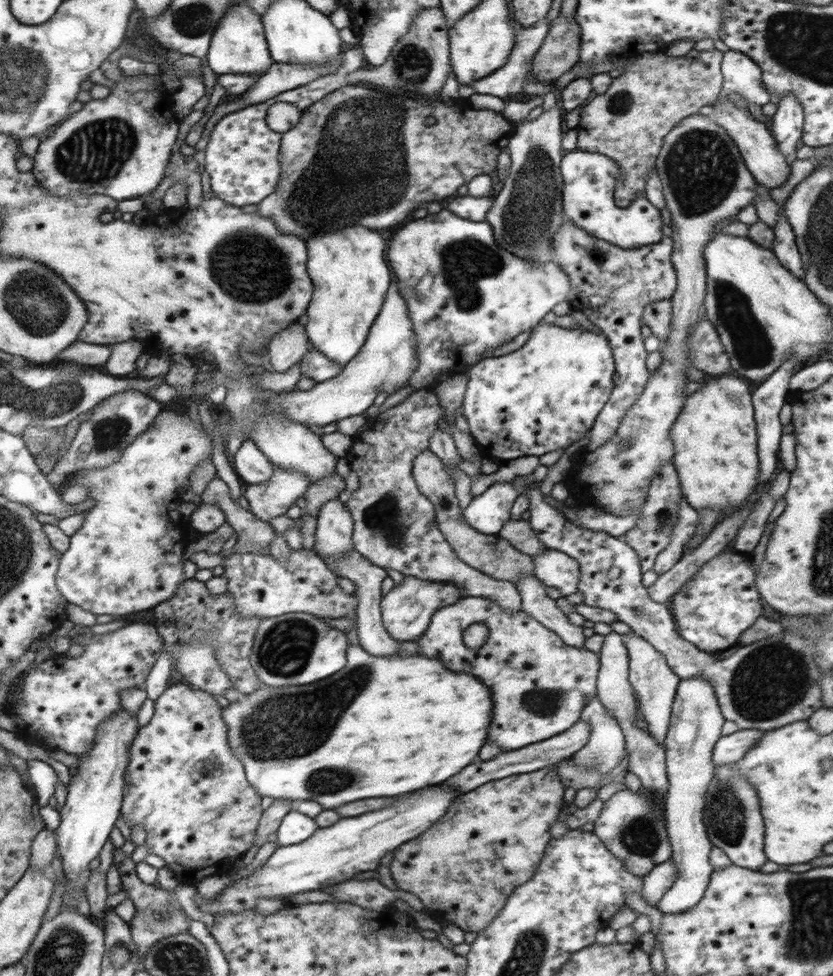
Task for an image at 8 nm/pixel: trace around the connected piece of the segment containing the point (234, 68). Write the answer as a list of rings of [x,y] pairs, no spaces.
[[[245,1],[234,4],[226,10],[214,35],[209,46],[208,66],[218,76],[221,74],[242,74],[261,77],[275,63],[268,48],[260,15],[252,5],[246,4]]]

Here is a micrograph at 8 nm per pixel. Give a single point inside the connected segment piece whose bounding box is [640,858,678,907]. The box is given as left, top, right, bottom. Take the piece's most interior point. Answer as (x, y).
(657, 881)

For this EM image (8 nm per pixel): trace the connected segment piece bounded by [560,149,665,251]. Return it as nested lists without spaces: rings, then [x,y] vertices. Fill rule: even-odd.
[[[580,149],[570,151],[562,157],[560,173],[564,179],[562,206],[566,218],[572,220],[574,226],[590,233],[592,237],[628,251],[657,244],[665,238],[660,211],[646,196],[638,196],[626,205],[616,202],[614,189],[618,164],[608,156]]]

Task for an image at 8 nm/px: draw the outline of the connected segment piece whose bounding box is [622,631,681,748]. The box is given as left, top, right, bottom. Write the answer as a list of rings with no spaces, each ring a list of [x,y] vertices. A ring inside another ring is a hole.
[[[633,631],[622,634],[622,638],[626,649],[628,649],[629,681],[637,697],[639,716],[644,724],[643,728],[655,740],[656,745],[664,748],[672,719],[672,704],[674,704],[681,678],[668,666],[665,656],[645,638]]]

